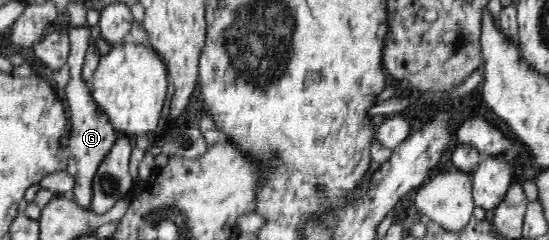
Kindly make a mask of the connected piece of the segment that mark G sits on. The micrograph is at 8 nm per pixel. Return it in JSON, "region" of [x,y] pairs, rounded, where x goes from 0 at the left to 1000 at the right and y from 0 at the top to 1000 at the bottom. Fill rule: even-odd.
{"region":[[[155,96],[138,117],[126,117],[124,158],[128,171],[128,208],[124,221],[124,271],[128,296],[128,333],[118,367],[122,429],[126,429],[126,504],[129,504],[129,546],[124,554],[124,633],[126,667],[120,692],[120,721],[135,750],[133,804],[135,850],[151,879],[162,879],[168,867],[169,754],[177,713],[211,608],[211,592],[220,571],[200,508],[197,479],[186,467],[177,425],[166,396],[166,358],[148,325],[148,288],[151,288],[151,246],[158,229],[158,196],[166,146],[166,108]]]}

